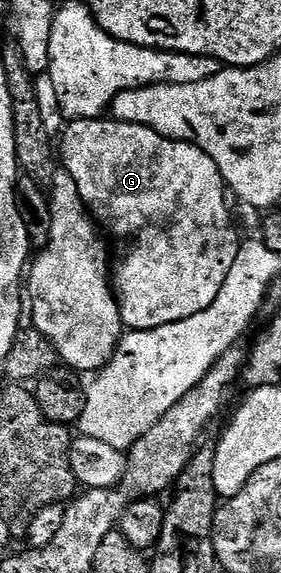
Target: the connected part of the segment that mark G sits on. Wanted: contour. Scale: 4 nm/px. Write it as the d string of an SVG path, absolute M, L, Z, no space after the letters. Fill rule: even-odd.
M96 117L93 119L76 118L67 127L67 132L61 139L61 163L66 171L77 181L77 189L81 193L84 203L89 205L89 210L96 220L105 228L106 234L119 242L119 264L113 267L113 290L119 301L119 312L123 318L124 328L133 331L148 331L157 329L161 325L169 325L173 321L185 321L185 317L193 317L193 313L201 313L213 305L217 293L225 285L225 277L229 269L233 269L233 261L237 257L241 246L241 238L231 224L231 211L227 208L228 188L223 181L223 172L213 161L208 151L202 151L193 143L182 139L171 139L154 131L152 127L137 123L121 123L114 117Z

